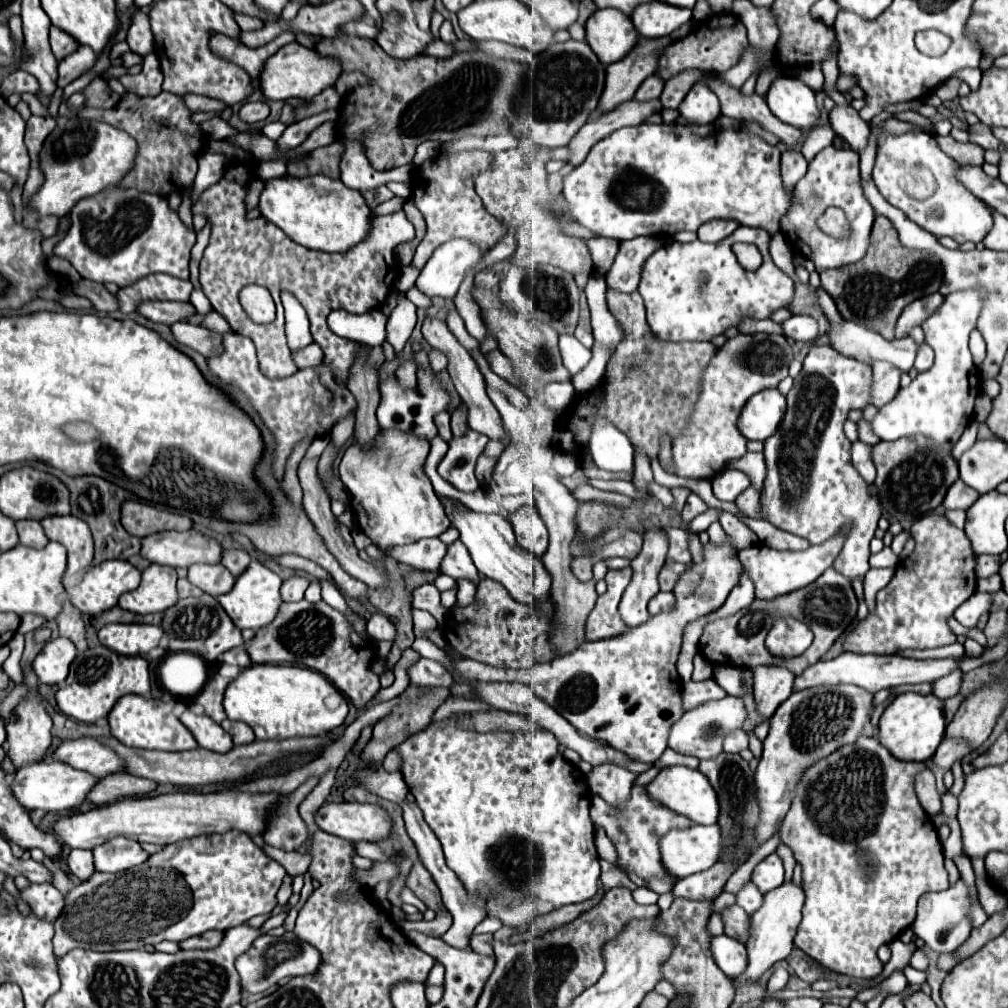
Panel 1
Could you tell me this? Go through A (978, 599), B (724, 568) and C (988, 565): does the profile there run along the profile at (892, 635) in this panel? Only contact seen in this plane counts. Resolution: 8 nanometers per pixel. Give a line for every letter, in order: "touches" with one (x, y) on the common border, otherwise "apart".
A: touches (964, 602)
B: apart
C: touches (975, 567)

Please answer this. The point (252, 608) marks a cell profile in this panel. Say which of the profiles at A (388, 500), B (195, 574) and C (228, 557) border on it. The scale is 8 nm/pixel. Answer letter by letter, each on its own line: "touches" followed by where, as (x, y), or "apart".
A: apart
B: touches (229, 590)
C: touches (245, 570)

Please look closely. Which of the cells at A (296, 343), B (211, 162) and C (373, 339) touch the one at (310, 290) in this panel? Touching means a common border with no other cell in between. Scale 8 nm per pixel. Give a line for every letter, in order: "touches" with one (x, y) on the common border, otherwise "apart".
A: touches (284, 317)
B: touches (214, 183)
C: touches (351, 313)

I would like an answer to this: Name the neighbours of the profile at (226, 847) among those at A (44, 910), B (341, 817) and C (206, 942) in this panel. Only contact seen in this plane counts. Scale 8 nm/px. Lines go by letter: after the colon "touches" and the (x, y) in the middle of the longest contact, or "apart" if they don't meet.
A: touches (62, 909)
B: apart
C: touches (202, 933)

